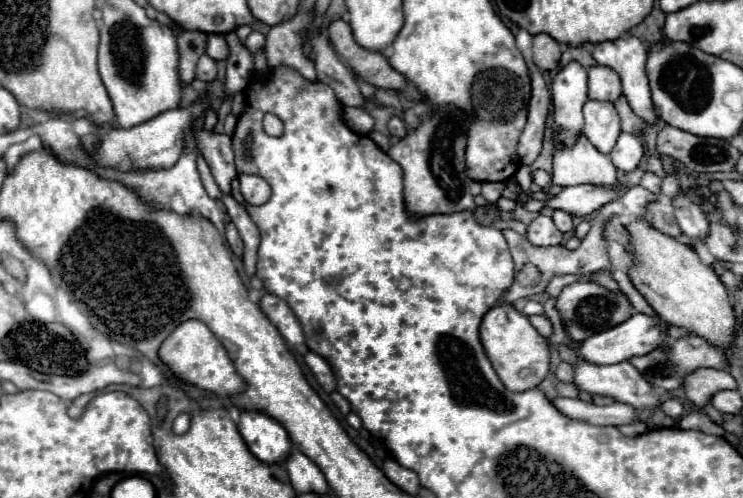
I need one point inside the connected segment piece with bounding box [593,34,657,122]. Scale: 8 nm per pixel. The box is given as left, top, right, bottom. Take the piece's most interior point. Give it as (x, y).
(626, 55)

